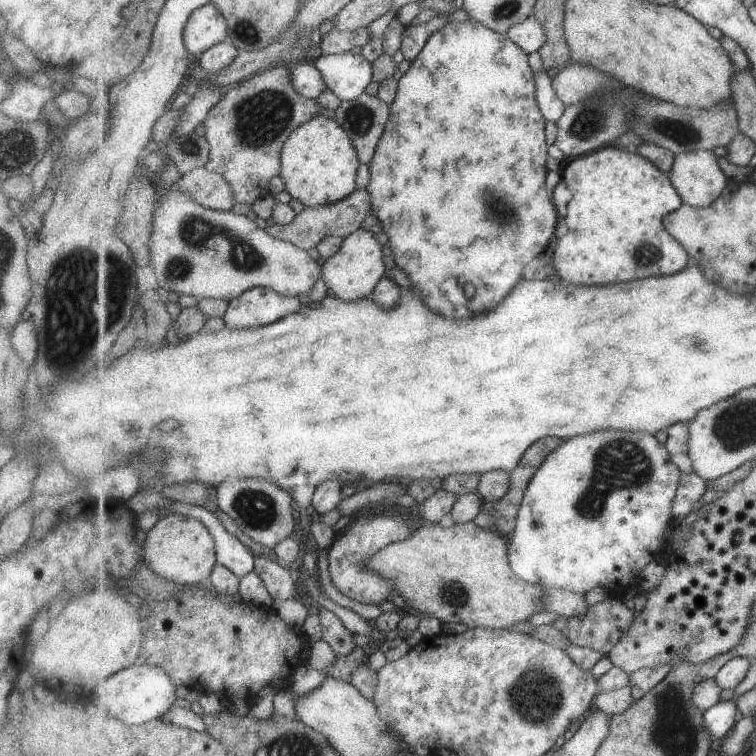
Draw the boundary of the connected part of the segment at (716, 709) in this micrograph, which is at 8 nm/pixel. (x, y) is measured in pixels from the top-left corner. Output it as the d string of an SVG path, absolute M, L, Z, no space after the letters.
M732 700L718 702L713 708L705 711L703 724L716 744L737 724L737 711L738 702L733 703Z

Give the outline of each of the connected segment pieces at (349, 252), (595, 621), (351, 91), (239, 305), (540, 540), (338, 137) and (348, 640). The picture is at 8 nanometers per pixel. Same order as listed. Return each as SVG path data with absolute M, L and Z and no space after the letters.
M359 228L344 238L341 250L325 260L322 265L322 280L327 286L330 294L339 296L347 302L357 302L368 298L377 288L379 281L385 277L385 262L383 262L383 250L379 240L375 238L375 233L364 228Z
M607 597L601 603L590 606L589 612L585 616L569 618L559 615L552 625L566 636L570 644L589 647L609 655L611 650L621 642L621 638L625 638L625 634L633 626L633 620L635 620L635 614L627 604Z
M335 53L304 60L323 73L325 82L342 101L361 96L373 82L373 64L363 54Z
M253 287L244 291L239 298L228 301L229 308L224 314L225 325L229 328L261 328L273 324L289 314L301 310L301 300L295 296L281 296L267 287Z
M619 430L591 432L566 440L529 483L517 526L509 544L509 564L525 582L539 584L544 589L558 588L585 594L603 584L619 583L640 588L639 574L646 564L657 561L666 568L677 558L673 552L661 552L664 532L673 527L673 505L681 484L682 470L673 462L666 443L657 442L653 434L635 434Z
M321 115L291 134L282 150L281 162L280 176L284 179L285 189L305 207L313 208L349 198L357 190L357 168L362 164L348 131L336 118Z
M326 609L319 610L320 622L323 629L323 639L332 647L337 656L351 654L357 647L355 633L351 632L343 620Z

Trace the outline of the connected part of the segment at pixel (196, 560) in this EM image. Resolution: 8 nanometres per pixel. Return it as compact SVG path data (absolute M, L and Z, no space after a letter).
M170 514L160 518L147 532L144 548L148 568L177 584L207 584L213 569L219 563L216 542L208 526L199 519L182 514Z

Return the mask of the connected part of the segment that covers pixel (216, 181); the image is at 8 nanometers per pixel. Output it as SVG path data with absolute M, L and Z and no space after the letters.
M206 166L182 175L177 188L181 192L187 192L197 204L205 208L228 211L237 204L235 192L229 186L229 182L224 180L221 174L210 171Z

